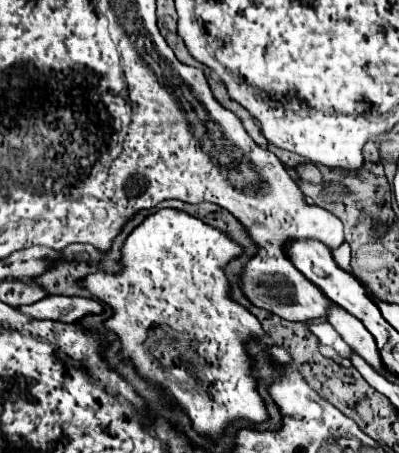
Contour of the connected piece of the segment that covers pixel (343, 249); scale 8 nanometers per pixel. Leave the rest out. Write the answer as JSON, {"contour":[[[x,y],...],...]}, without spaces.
{"contour":[[[343,243],[341,247],[333,249],[331,253],[333,253],[335,263],[337,263],[343,271],[347,271],[347,273],[351,273],[351,275],[353,275],[353,269],[351,269],[351,249],[349,249],[349,245],[347,245],[347,243]]]}

